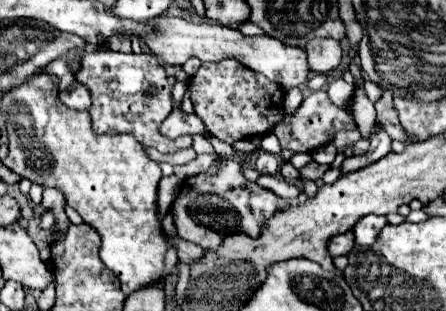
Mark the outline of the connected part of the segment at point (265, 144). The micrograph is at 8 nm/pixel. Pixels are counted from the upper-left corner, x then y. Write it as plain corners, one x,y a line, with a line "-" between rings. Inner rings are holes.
270,132
268,136
264,136
264,138
262,138
262,142
260,142
260,150
270,152
270,154
274,154
274,156
280,156
280,154
282,154
280,142
278,142
278,138
276,138
272,132

